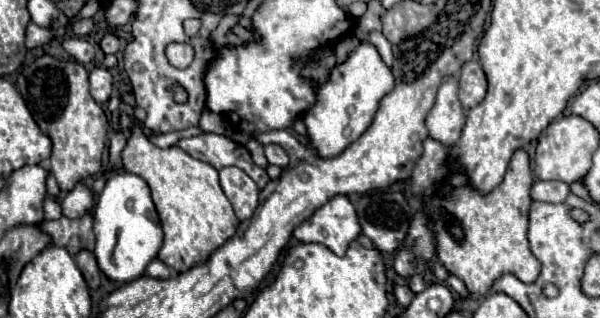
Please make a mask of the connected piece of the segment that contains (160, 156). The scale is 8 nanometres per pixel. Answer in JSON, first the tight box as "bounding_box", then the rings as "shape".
{"bounding_box":[120,114,240,272],"shape":[[[126,114],[120,118],[120,124],[132,128],[132,136],[122,150],[124,168],[148,182],[162,222],[164,244],[158,252],[158,258],[176,272],[186,272],[198,264],[204,264],[228,238],[236,234],[240,224],[232,204],[220,188],[216,168],[208,162],[194,160],[176,146],[166,150],[156,148],[146,140],[138,124]]]}

